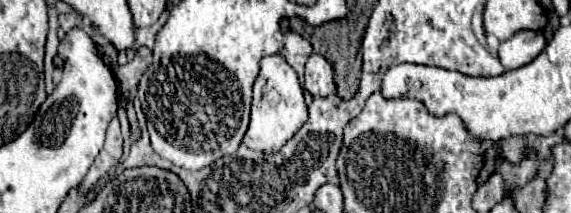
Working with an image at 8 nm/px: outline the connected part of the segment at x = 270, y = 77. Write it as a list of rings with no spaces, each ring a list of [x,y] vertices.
[[[277,53],[261,59],[261,71],[253,85],[253,107],[251,123],[243,137],[243,145],[249,149],[273,153],[279,151],[307,121],[307,105],[303,99],[303,89],[299,85],[297,73],[293,67]]]

